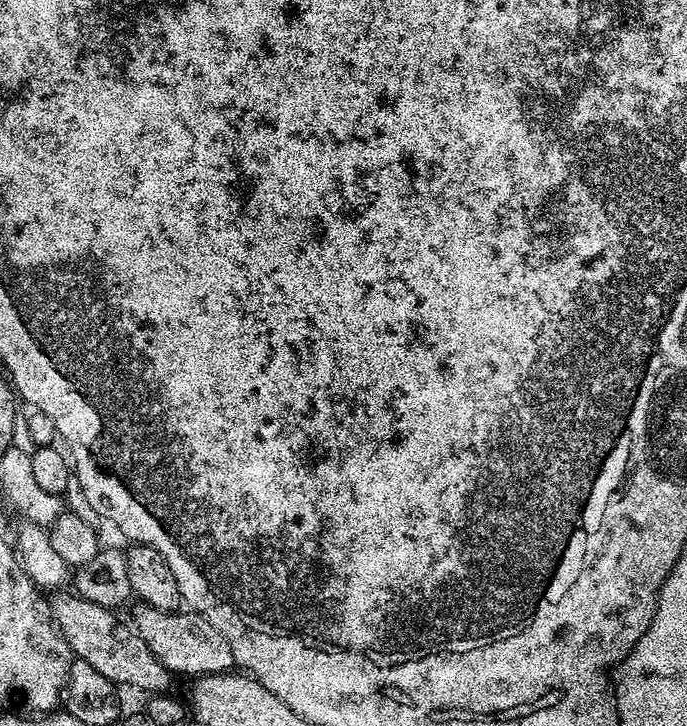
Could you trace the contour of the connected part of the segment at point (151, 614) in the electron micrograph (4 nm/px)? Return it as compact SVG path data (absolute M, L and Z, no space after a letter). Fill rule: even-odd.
M141 603L140 608L132 612L131 623L134 631L146 642L146 646L156 656L162 666L173 674L181 672L184 676L199 678L229 671L233 667L232 651L227 642L206 622L206 618L199 612L191 610L177 610L175 612L163 612L149 604Z

